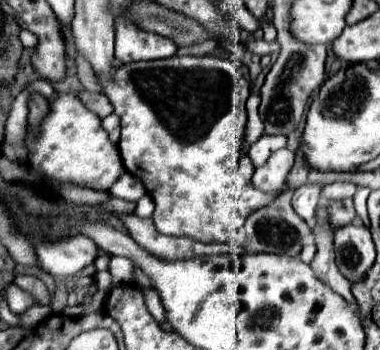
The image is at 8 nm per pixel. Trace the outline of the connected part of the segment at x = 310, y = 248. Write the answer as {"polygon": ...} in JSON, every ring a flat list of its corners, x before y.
{"polygon":[[311,233,307,237,307,240,305,240,305,244,303,244,303,248,300,252,301,260,303,260,306,264,310,264,315,256,316,250,315,238,313,233]]}

